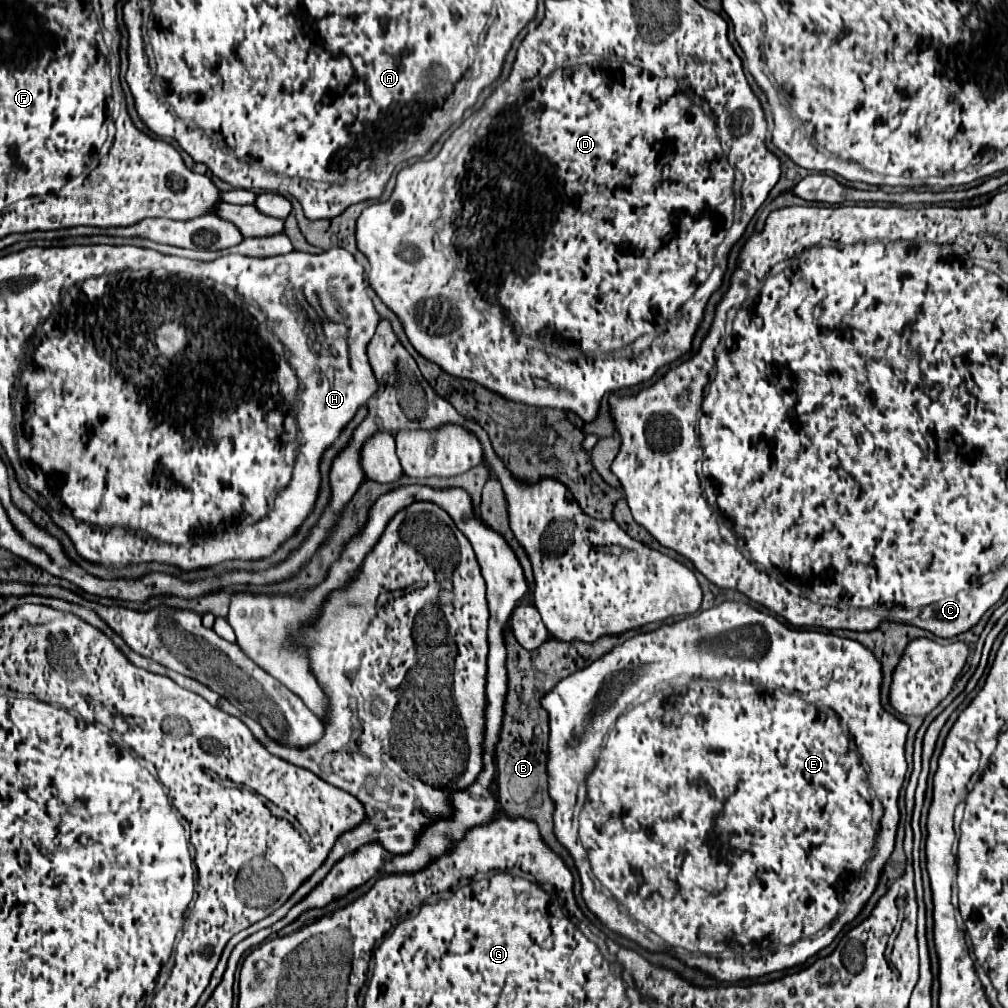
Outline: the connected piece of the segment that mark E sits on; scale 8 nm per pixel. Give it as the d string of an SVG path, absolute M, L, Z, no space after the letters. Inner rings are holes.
M725 601L721 605L715 605L707 611L699 611L695 615L689 615L681 621L675 621L671 625L661 625L659 629L655 631L649 631L649 633L639 633L631 639L627 639L623 645L615 647L613 651L609 651L607 655L603 655L601 659L597 659L595 663L591 663L589 667L565 677L563 681L559 681L543 699L541 699L541 705L547 709L549 713L549 727L551 727L551 733L549 733L549 763L547 763L547 771L549 771L549 795L553 795L557 807L555 807L555 835L557 839L561 839L561 843L571 851L573 859L575 859L575 865L579 869L579 875L581 875L581 883L583 883L583 899L585 903L589 905L589 909L613 931L621 933L623 937L629 937L633 941L637 941L639 945L643 945L645 949L651 949L651 951L661 951L661 949L667 949L667 951L675 951L671 947L683 947L695 955L677 955L681 957L687 965L691 967L699 967L703 971L707 971L709 975L717 977L719 981L739 981L739 979L745 979L745 977L761 977L765 973L771 973L771 971L781 971L781 969L787 969L787 967L793 967L793 965L799 965L799 963L805 963L811 955L815 955L817 951L821 951L823 947L827 947L835 937L837 933L849 923L855 919L855 915L861 911L861 907L865 905L865 901L869 899L869 895L873 893L875 885L877 885L877 875L881 871L881 867L887 863L891 851L893 851L893 843L895 843L895 831L897 831L897 823L899 823L899 811L897 811L897 797L899 797L899 789L903 785L903 779L905 779L905 771L907 771L907 763L905 763L905 737L907 737L907 723L895 719L893 715L889 715L881 703L879 703L879 687L881 687L881 663L877 663L877 659L873 657L873 653L863 647L861 643L853 641L853 639L843 639L843 637L837 637L833 633L821 633L821 631L795 631L795 629L789 629L787 625L779 623L775 617L767 615L767 613L761 613L757 609L753 609L751 605L747 603L735 603L735 601ZM841 723L847 723L847 731L843 731ZM585 779L585 785L587 785L587 801L585 801L585 807L579 815L579 823L575 823L575 803L577 803L577 789L579 789L579 783ZM869 787L875 791L877 799L883 801L883 817L881 817L881 827L875 831L871 827L871 797L869 797ZM629 913L639 921L643 923L645 927L649 927L653 933L657 933L669 947L661 947L661 945L655 945L653 941L647 939L645 933L639 931L639 925L635 923L635 919L629 915Z

